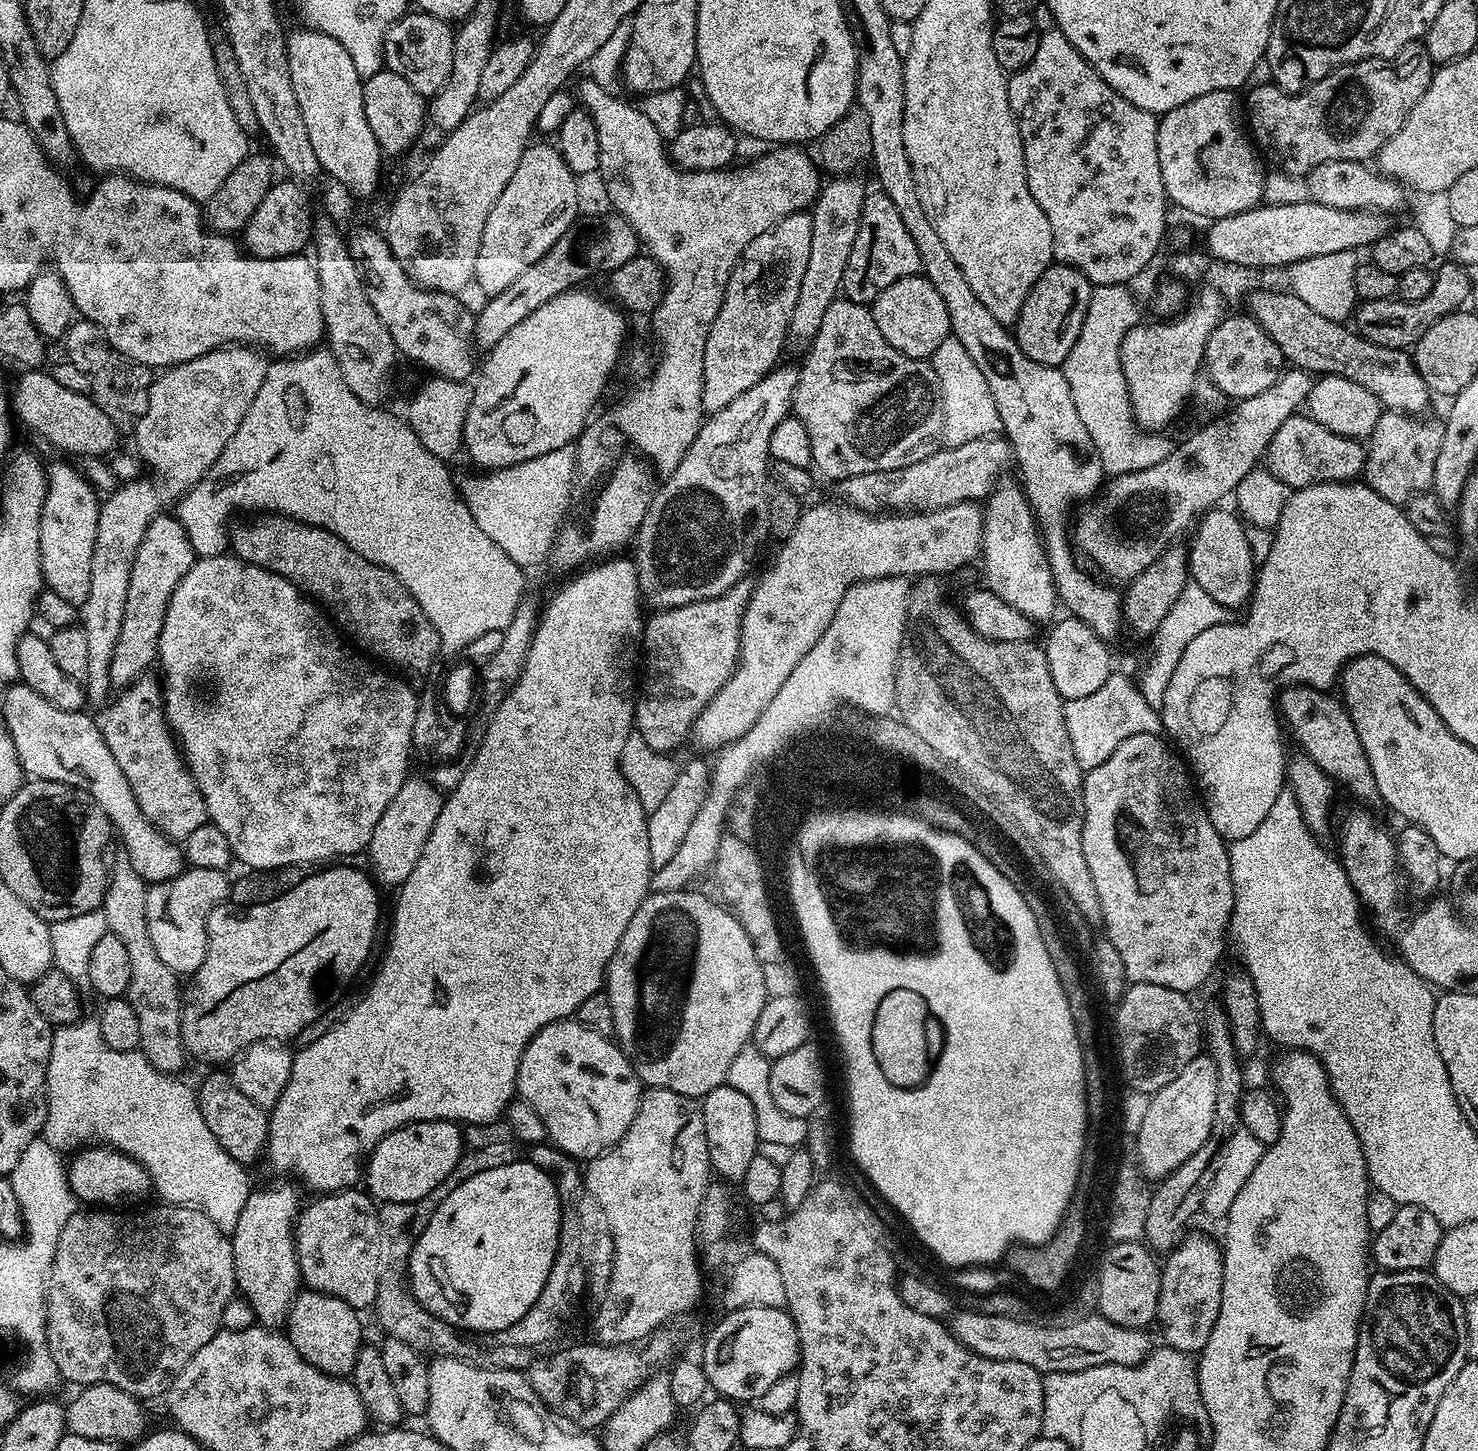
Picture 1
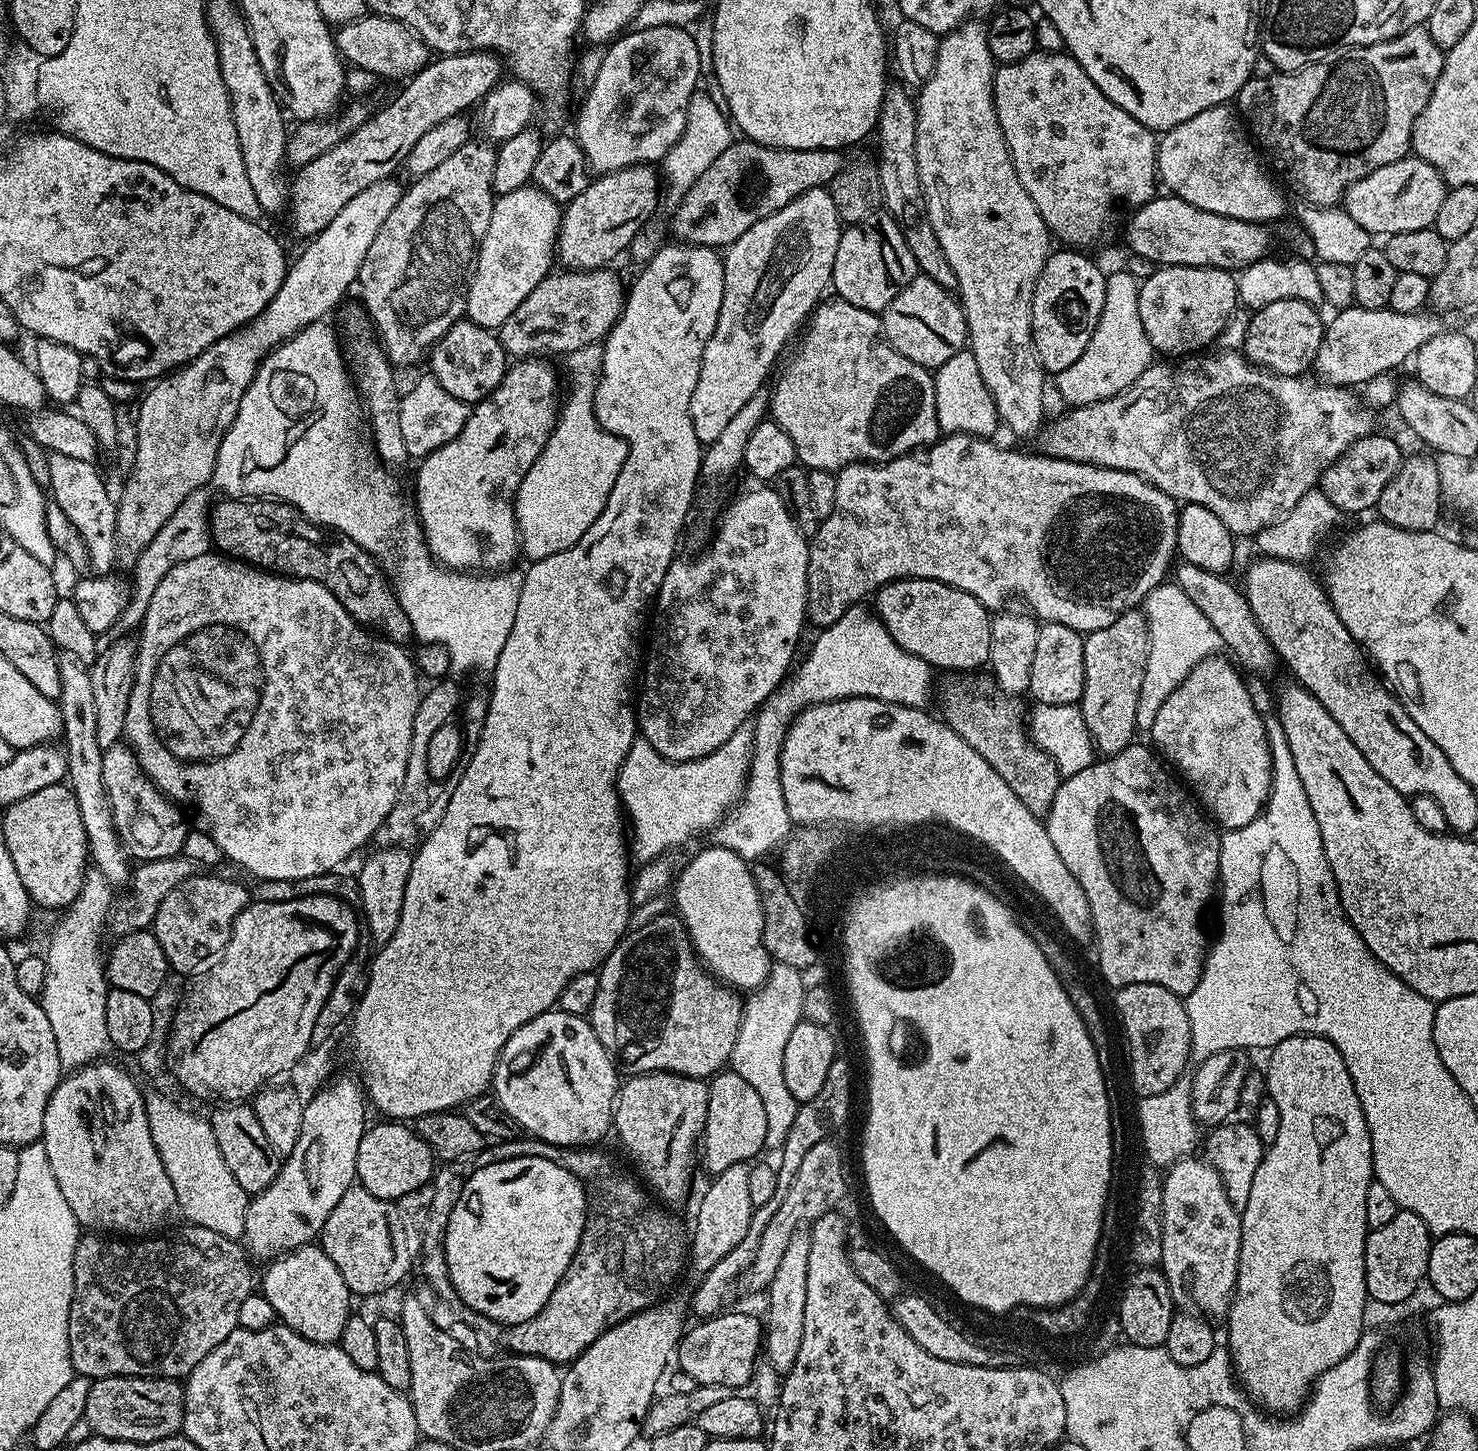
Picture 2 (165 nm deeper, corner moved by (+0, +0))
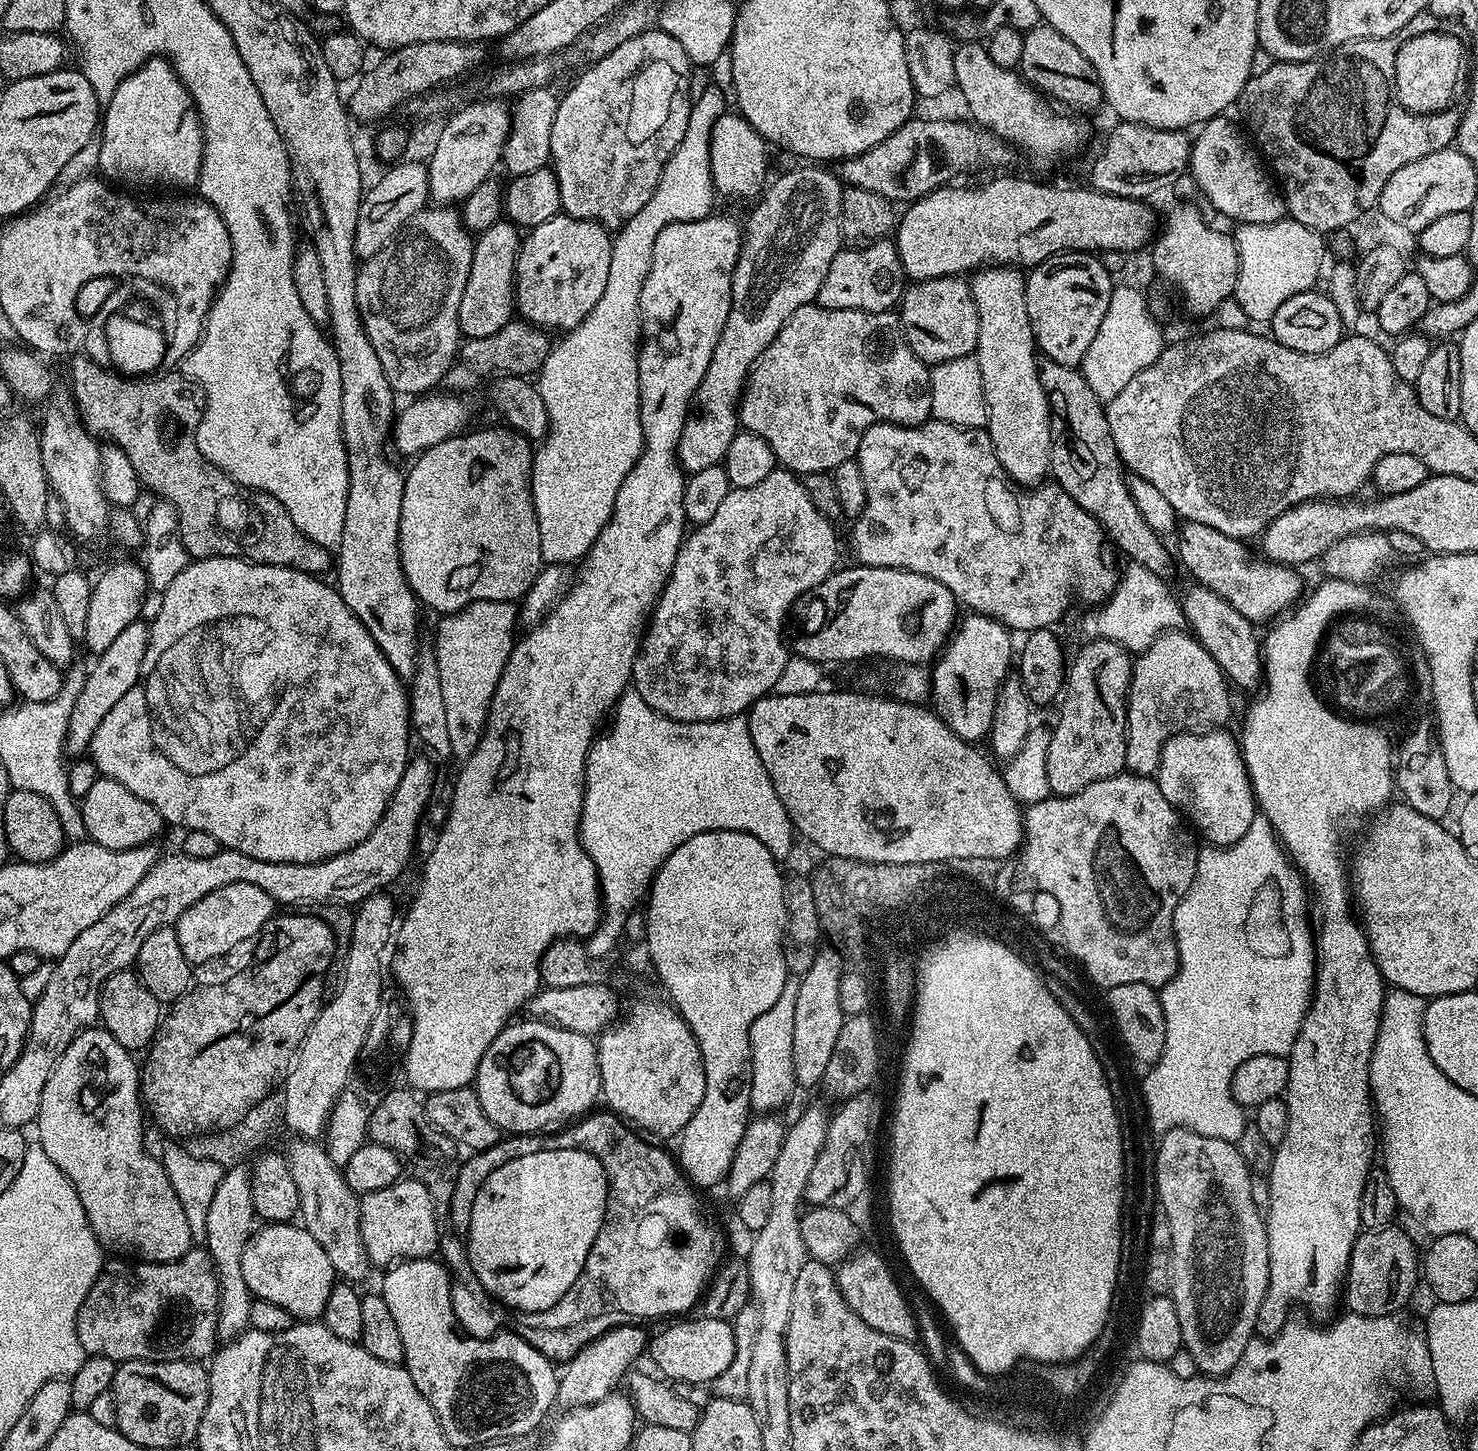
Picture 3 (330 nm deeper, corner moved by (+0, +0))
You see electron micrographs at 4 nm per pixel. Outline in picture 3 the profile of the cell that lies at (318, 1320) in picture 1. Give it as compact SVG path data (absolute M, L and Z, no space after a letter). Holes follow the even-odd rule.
M296 1222L265 1223L257 1227L242 1250L242 1278L253 1297L282 1306L297 1321L316 1322L326 1310L330 1290L338 1283L326 1250L318 1246L314 1234Z

